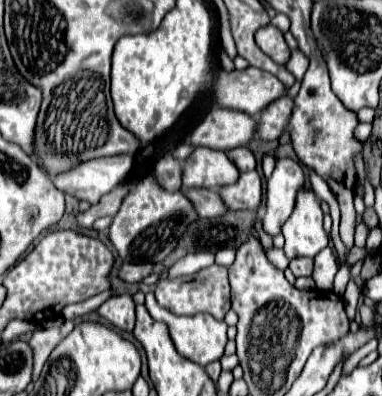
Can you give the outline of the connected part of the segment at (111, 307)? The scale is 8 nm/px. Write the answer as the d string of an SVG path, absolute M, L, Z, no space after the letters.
M123 293L123 295L115 295L115 297L107 299L99 307L99 315L103 315L107 321L111 321L115 327L119 327L123 331L133 331L133 327L135 327L135 301L133 301L131 293Z

